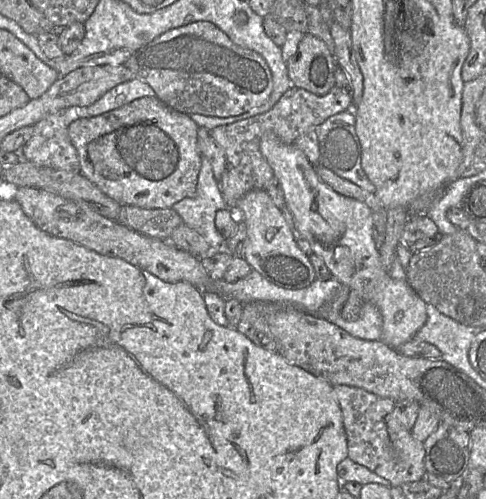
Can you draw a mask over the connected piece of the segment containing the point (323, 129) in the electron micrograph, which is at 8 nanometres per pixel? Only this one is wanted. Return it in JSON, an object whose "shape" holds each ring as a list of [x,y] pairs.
{"shape":[[[347,110],[326,119],[315,128],[319,144],[319,164],[336,175],[351,181],[370,193],[375,193],[375,186],[368,179],[361,166],[361,146],[355,129],[355,114]]]}

